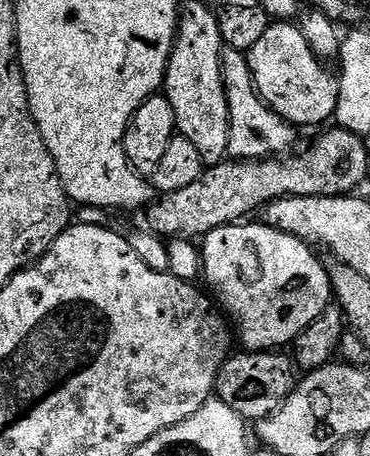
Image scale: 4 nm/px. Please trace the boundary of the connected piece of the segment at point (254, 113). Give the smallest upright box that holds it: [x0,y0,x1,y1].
[223,48,296,160]

